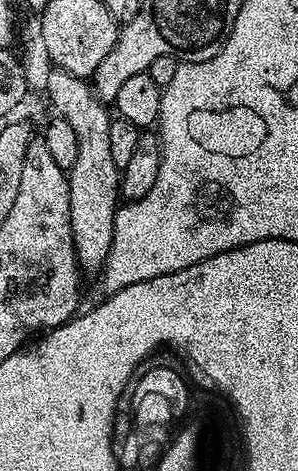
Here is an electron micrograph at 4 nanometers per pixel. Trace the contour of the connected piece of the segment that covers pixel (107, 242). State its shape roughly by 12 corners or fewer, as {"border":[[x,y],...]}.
{"border":[[52,69],[53,112],[78,137],[66,173],[81,268],[110,251],[121,168],[113,116],[88,79]]}

